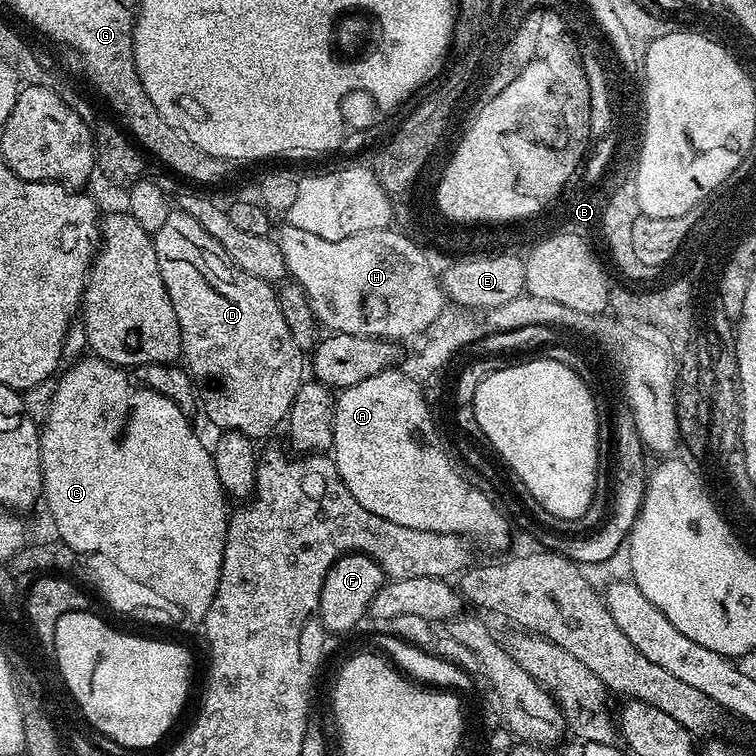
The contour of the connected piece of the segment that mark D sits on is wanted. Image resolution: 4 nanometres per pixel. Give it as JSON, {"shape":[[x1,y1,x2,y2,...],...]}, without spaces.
{"shape":[[183,210,169,211,166,222,154,234,154,243,158,270,178,318,182,360,194,381,202,412,204,408,209,422,217,424,217,429,241,432,253,438,270,435,287,421,295,395,306,380,306,356,298,342,294,342,286,318,282,318,277,289,267,280,246,274,202,230,202,222,190,218]]}

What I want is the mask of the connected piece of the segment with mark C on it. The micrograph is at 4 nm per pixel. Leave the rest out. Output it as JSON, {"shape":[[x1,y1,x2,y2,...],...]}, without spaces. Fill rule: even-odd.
{"shape":[[89,355,87,359,78,361,64,377,61,375,55,381,56,393,48,407,48,416,42,421,40,428,40,465,44,479,42,500,45,505,48,503,48,512,52,515,53,526,56,527,55,535,75,552,79,548,100,548,100,552,108,552,108,556,112,556,112,560,116,560,120,568,132,572,132,576,140,576,140,580,152,584,156,592,164,592,168,600,176,600,180,608,188,608,192,616,205,616,218,590,230,515,230,508,224,505,226,493,222,482,218,482,218,470,214,470,209,445,204,445,199,434,192,429,192,424,188,421,191,420,189,413,183,412,170,398,144,387,125,369,101,360,98,356]]}

